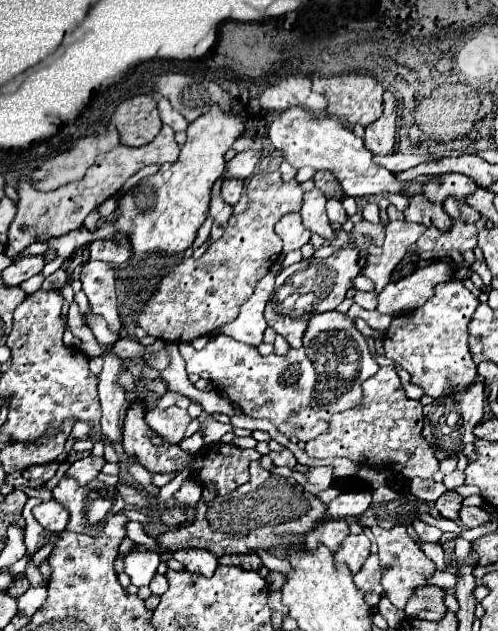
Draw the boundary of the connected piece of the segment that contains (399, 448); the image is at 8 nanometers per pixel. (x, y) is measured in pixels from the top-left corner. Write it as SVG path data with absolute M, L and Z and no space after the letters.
M381 367L373 377L363 383L363 405L331 417L327 433L309 441L305 451L315 459L347 457L357 465L373 465L375 469L389 469L403 473L407 479L429 479L439 471L439 461L433 449L421 435L423 405L405 395L395 367Z

